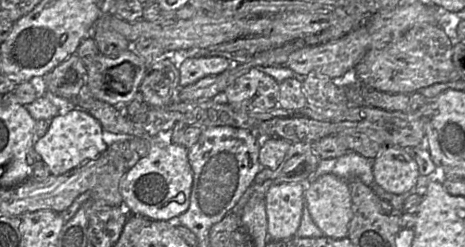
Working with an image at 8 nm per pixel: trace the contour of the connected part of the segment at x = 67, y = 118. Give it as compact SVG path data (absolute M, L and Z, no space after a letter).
M75 108L51 120L49 129L35 143L34 150L48 165L52 175L62 175L98 158L107 150L103 131L101 123L94 116L85 110Z

